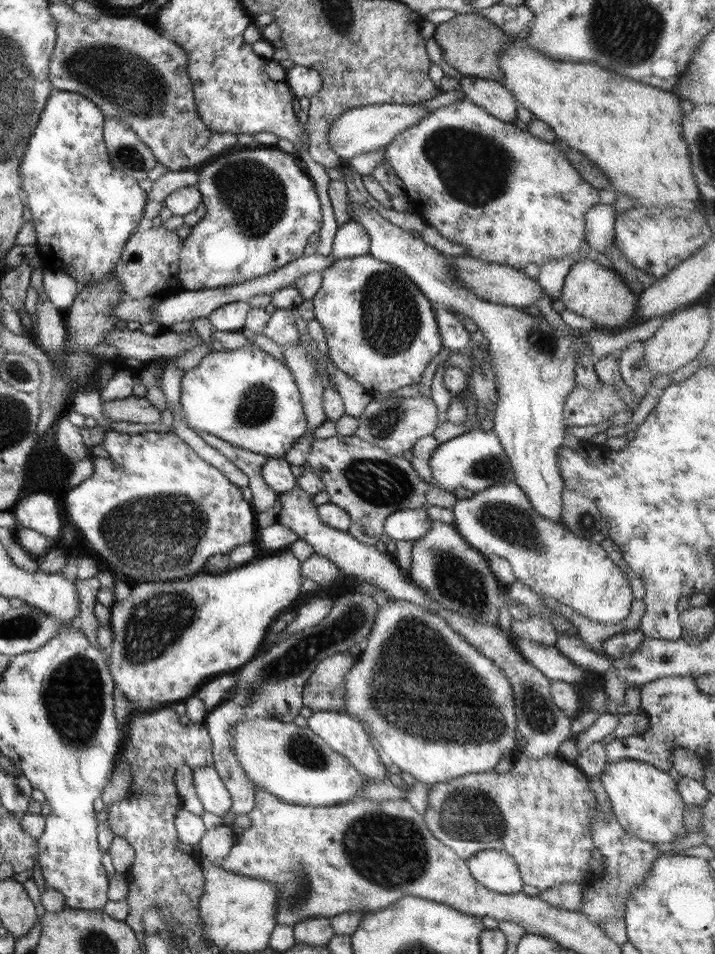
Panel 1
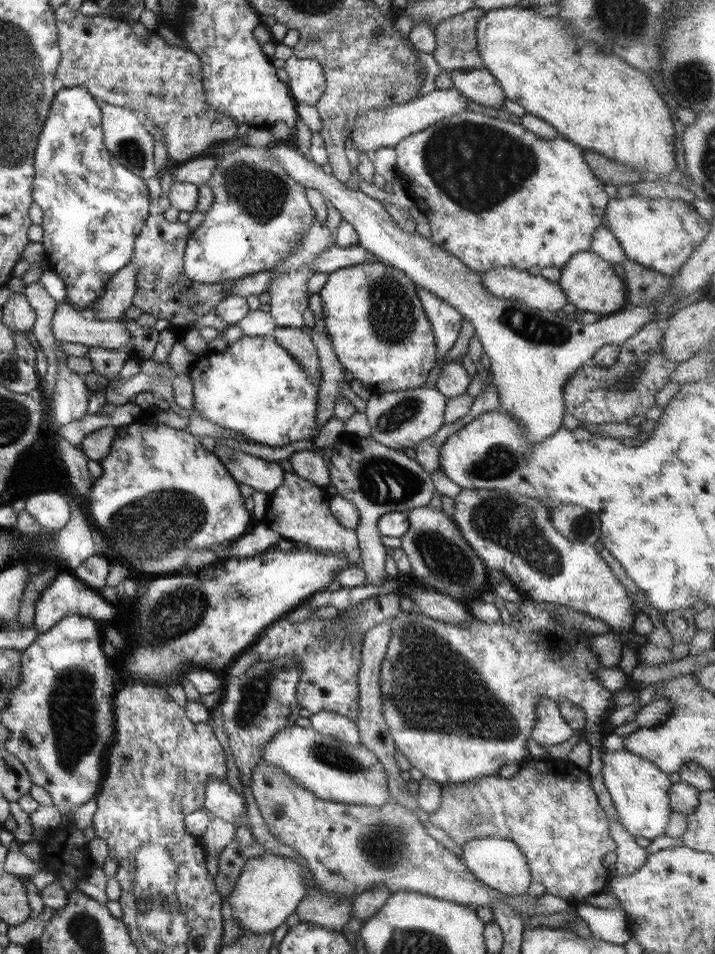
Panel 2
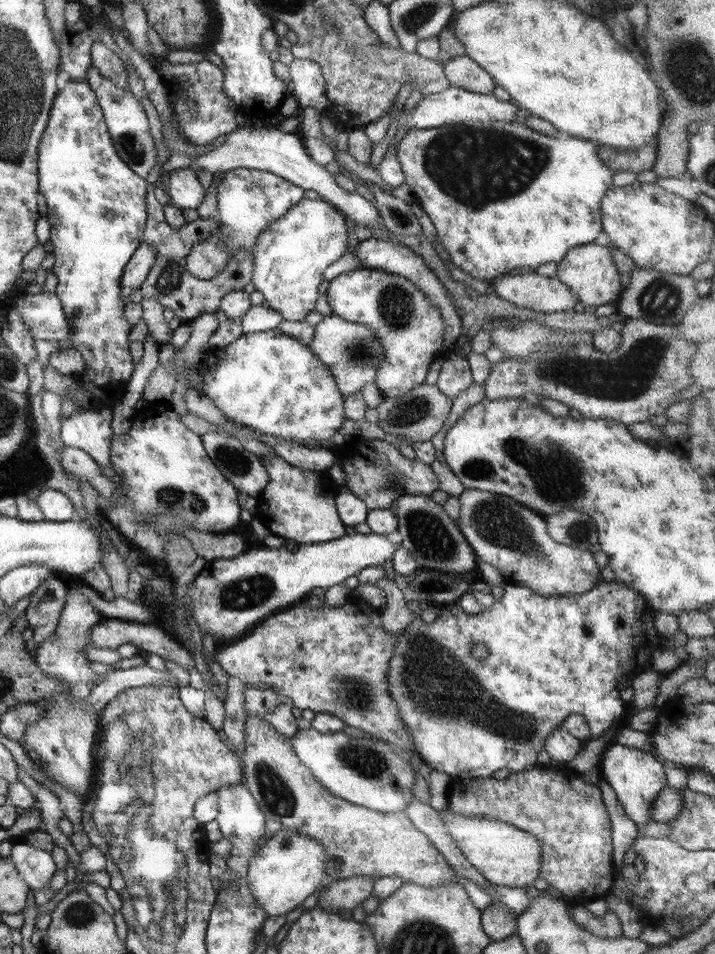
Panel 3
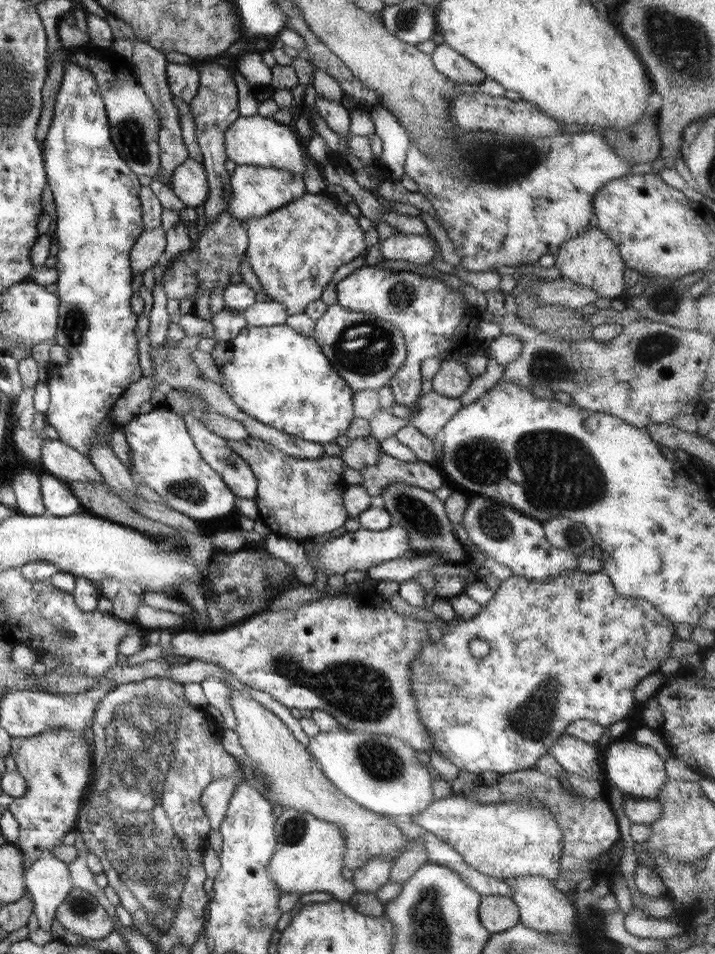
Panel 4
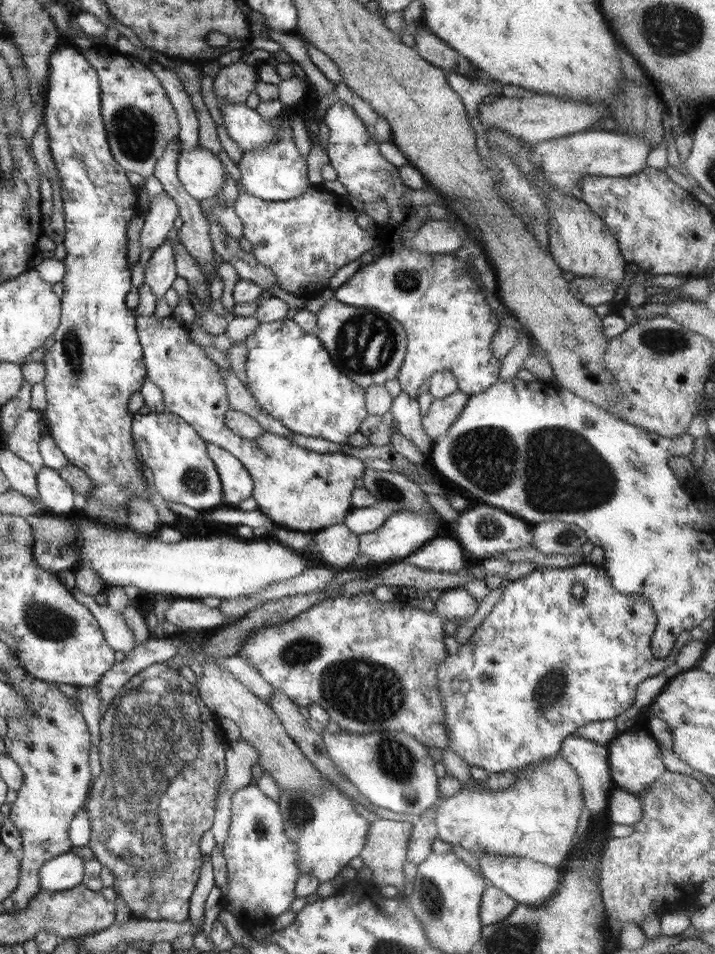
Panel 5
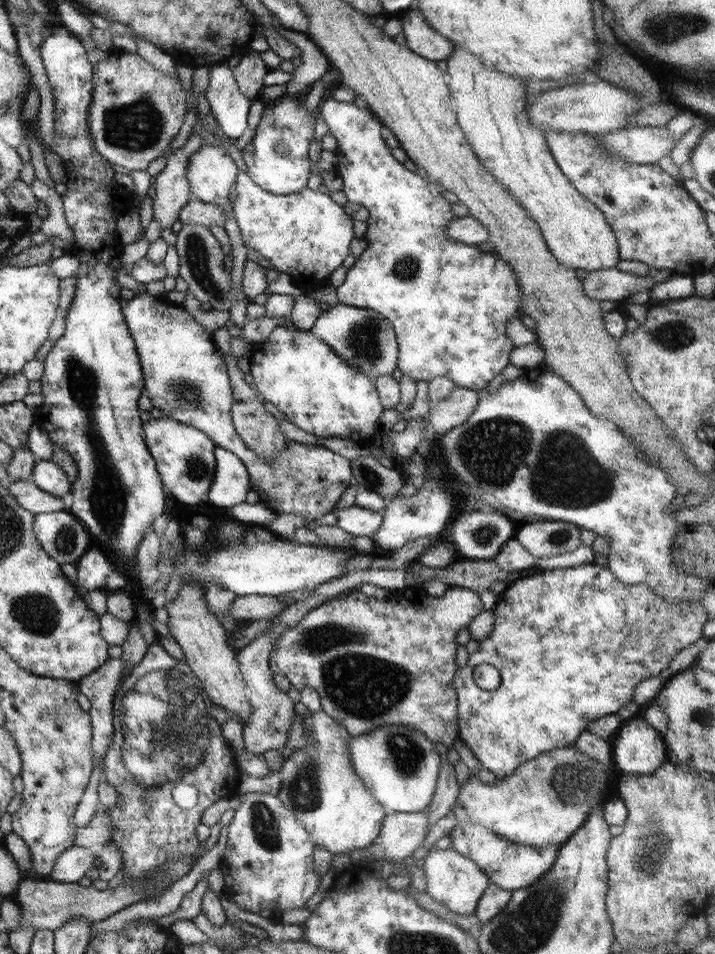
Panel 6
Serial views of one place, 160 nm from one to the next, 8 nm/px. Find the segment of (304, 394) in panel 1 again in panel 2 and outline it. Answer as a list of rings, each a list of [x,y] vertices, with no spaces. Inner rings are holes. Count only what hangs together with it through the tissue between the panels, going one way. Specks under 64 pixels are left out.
[[[276,327],[271,335],[295,356],[318,390],[321,383],[319,356],[311,336],[300,327]]]

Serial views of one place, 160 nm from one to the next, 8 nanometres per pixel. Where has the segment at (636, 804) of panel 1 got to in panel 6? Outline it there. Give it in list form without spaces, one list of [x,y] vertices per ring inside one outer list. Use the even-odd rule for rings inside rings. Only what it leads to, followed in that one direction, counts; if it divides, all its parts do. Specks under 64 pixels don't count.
[[[644,717],[623,721],[611,747],[613,768],[622,776],[652,774],[668,761],[664,737]]]

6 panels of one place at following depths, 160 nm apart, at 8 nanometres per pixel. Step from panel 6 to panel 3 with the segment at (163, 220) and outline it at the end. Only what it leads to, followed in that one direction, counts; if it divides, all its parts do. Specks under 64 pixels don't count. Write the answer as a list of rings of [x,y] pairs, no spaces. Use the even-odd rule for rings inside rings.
[[[146,241],[140,243],[122,274],[120,293],[124,304],[131,301],[130,294],[142,287],[155,260],[156,249]]]

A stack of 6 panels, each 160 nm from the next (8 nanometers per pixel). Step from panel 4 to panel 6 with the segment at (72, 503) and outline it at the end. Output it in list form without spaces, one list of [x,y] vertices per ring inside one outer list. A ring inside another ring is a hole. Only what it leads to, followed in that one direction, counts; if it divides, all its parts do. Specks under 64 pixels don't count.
[[[51,459],[37,460],[31,472],[30,480],[36,486],[43,488],[50,494],[63,497],[71,492],[69,476]]]

